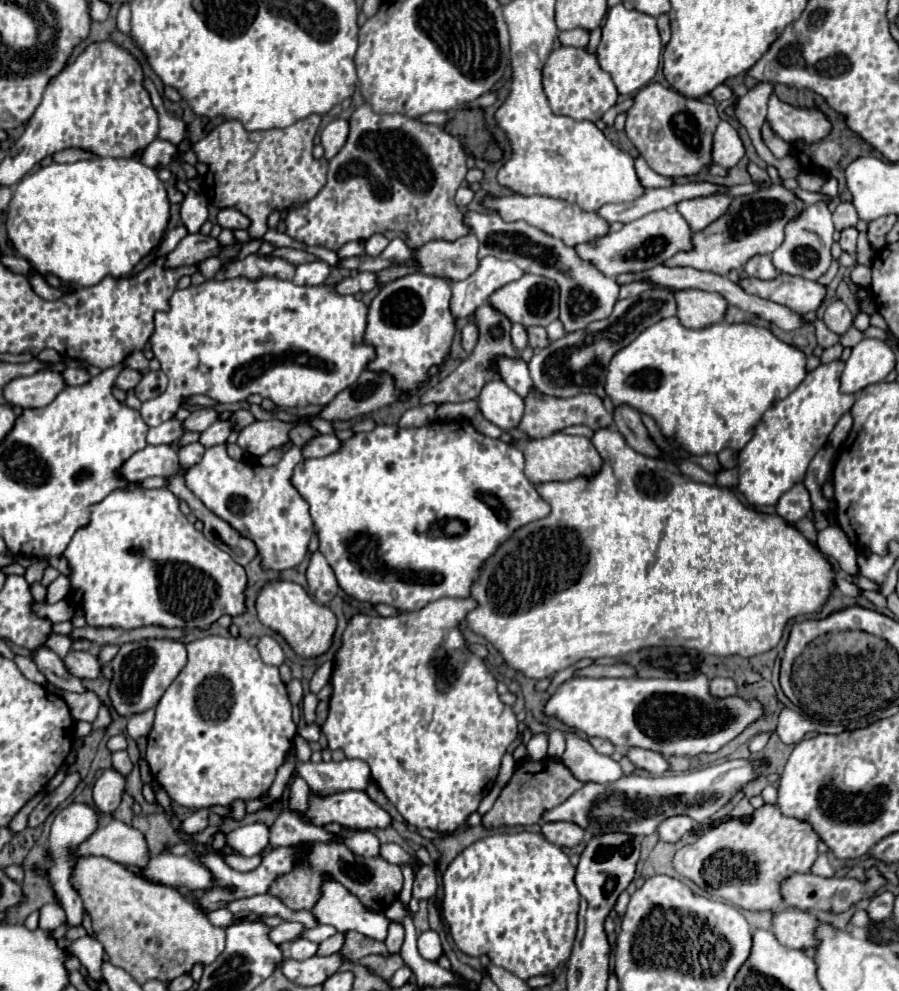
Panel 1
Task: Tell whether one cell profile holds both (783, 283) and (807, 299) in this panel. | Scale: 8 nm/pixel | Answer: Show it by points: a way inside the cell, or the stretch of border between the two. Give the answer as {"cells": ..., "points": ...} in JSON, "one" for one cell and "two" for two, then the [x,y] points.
{"cells":"one","points":[[794,295]]}

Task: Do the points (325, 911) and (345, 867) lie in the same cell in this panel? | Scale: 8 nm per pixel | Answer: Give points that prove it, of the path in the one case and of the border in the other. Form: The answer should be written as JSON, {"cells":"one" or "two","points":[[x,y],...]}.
{"cells":"two","points":[[330,881],[340,883],[341,887],[346,888],[348,892],[356,896],[366,908],[369,908],[369,911],[384,913]]}

